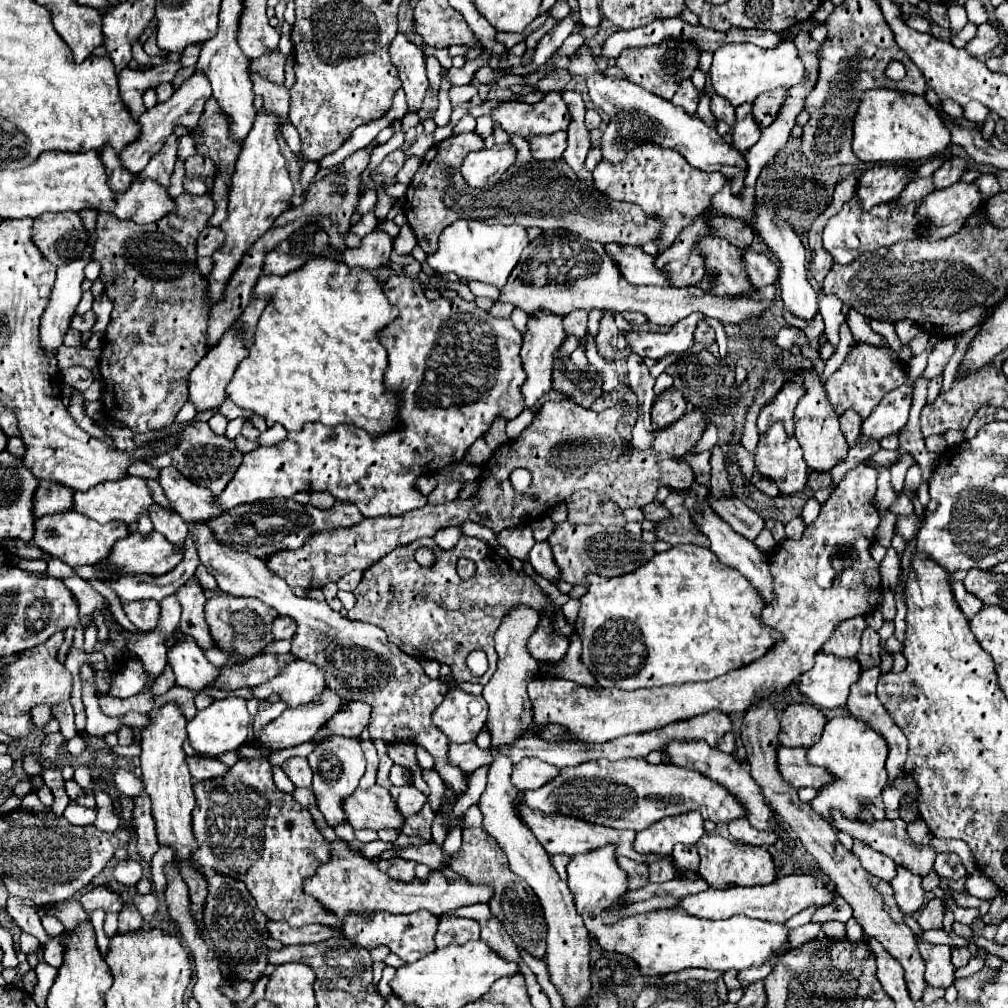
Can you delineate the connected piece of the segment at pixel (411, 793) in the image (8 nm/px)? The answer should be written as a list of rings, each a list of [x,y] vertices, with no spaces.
[[[393,786],[393,798],[397,800],[397,806],[401,814],[405,814],[405,818],[417,814],[427,802],[427,796],[419,792],[415,786],[403,786],[403,788]]]

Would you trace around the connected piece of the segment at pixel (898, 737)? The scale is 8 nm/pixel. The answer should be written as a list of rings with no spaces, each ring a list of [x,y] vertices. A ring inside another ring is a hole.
[[[873,666],[869,670],[861,672],[859,682],[853,686],[849,700],[847,700],[847,710],[849,714],[867,720],[881,736],[889,742],[889,758],[887,758],[887,772],[889,772],[889,784],[903,772],[905,758],[907,758],[907,738],[899,730],[899,726],[891,720],[887,710],[881,706],[879,698],[875,696],[875,686],[881,676],[881,668]]]

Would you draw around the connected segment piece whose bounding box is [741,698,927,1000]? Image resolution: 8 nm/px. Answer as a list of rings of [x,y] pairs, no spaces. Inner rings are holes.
[[[761,698],[757,704],[753,704],[747,710],[747,714],[743,718],[743,728],[741,728],[741,740],[747,750],[747,762],[749,762],[751,776],[761,786],[767,804],[777,812],[781,822],[803,842],[805,850],[817,860],[823,874],[827,874],[829,880],[835,884],[837,894],[841,898],[845,898],[847,904],[853,908],[853,918],[863,928],[863,936],[875,938],[877,942],[881,942],[883,948],[893,958],[897,958],[897,962],[901,962],[901,966],[905,970],[905,982],[909,986],[909,992],[913,994],[913,1000],[921,1000],[921,994],[927,988],[927,984],[923,980],[925,962],[917,950],[917,938],[913,936],[911,928],[903,922],[905,916],[901,914],[901,910],[897,910],[897,902],[893,898],[891,884],[887,884],[881,878],[873,878],[873,874],[863,870],[859,858],[839,844],[835,828],[829,822],[825,822],[809,804],[803,804],[797,796],[797,790],[793,790],[781,778],[781,772],[777,768],[777,746],[779,746],[777,734],[779,734],[777,714],[775,714],[773,706],[769,704],[769,700]]]

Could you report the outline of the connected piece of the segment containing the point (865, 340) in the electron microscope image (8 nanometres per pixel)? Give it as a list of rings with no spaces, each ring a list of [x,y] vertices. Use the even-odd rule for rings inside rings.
[[[849,310],[849,314],[847,314],[847,324],[849,324],[851,332],[853,332],[855,342],[861,342],[861,344],[869,344],[869,346],[875,346],[875,348],[889,350],[889,344],[887,344],[881,336],[877,336],[877,334],[871,330],[867,318],[863,318],[863,316],[857,314],[855,310]]]

